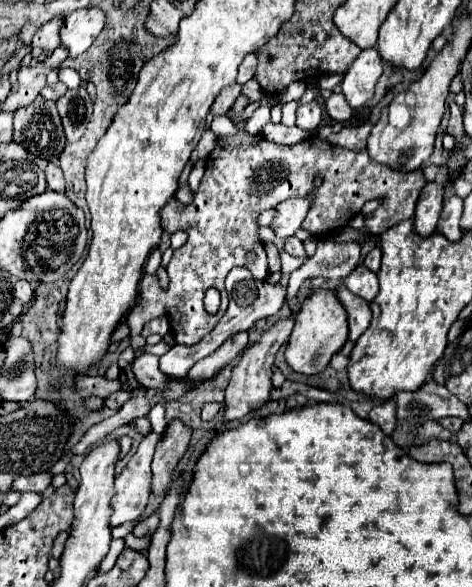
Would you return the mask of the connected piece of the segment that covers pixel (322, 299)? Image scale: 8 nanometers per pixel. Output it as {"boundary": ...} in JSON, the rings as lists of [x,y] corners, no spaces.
{"boundary":[[[317,291],[311,297],[307,297],[303,301],[301,311],[295,317],[295,327],[293,333],[287,341],[287,349],[285,349],[285,363],[303,375],[317,375],[321,373],[331,357],[343,347],[343,343],[347,341],[347,313],[345,309],[341,309],[339,301],[335,299],[333,291]]]}

